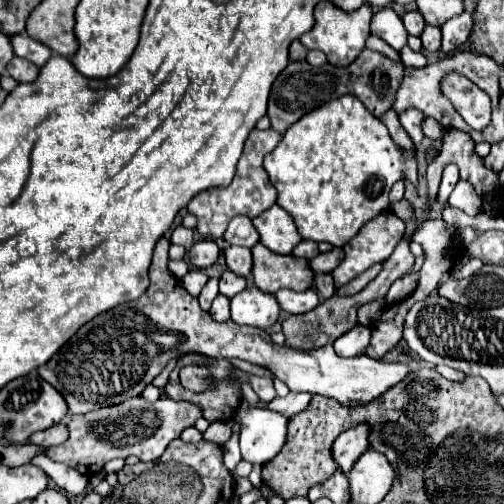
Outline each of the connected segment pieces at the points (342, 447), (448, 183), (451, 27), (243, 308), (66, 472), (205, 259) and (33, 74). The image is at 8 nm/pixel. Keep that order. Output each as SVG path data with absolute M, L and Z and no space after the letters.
M357 425L353 429L347 429L341 433L333 443L333 459L341 473L349 473L355 461L363 455L363 451L369 447L367 443L369 429L365 425Z
M449 163L449 165L445 167L445 171L443 171L443 179L441 179L439 195L437 195L441 203L447 203L447 197L449 197L449 193L453 191L453 187L455 187L457 181L459 181L459 167L457 167L455 163Z
M463 11L461 15L451 17L451 19L441 27L441 33L443 33L441 51L443 51L443 53L451 53L451 51L463 47L463 45L469 41L471 29L473 29L473 15L471 15L471 13Z
M255 285L237 293L231 299L231 319L239 325L269 329L279 319L279 303L275 295L263 293Z
M35 455L35 459L31 463L41 467L57 483L57 487L63 489L65 493L81 495L87 489L87 483L89 483L87 477L81 475L79 471L75 471L73 467L65 465L65 463L51 461L47 455Z
M203 239L197 241L191 249L189 249L189 259L197 269L207 269L211 267L219 257L219 247L213 239Z
M13 57L9 61L9 67L7 67L7 73L17 81L17 83L33 83L39 75L39 69L29 63L27 59L21 59L21 57Z

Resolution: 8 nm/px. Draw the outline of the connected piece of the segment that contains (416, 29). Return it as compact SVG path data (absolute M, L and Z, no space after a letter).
M411 11L411 13L405 13L403 15L403 23L405 23L405 29L409 35L415 35L419 37L421 31L425 29L425 21L423 21L423 15L419 11Z

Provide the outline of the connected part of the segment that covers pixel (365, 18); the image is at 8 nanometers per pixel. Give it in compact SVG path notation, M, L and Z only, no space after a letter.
M321 1L315 7L315 25L311 31L307 31L305 35L301 35L301 43L307 49L319 49L327 55L331 65L337 67L345 67L349 63L353 63L353 59L361 53L361 49L365 47L365 39L369 37L369 21L371 21L371 7L363 5L351 13L335 7L331 1Z

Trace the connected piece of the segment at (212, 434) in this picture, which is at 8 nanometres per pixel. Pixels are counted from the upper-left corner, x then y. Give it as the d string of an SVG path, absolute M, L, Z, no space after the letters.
M225 419L225 421L217 421L217 423L211 423L209 429L203 433L203 439L209 439L217 445L225 445L233 435L233 419Z

